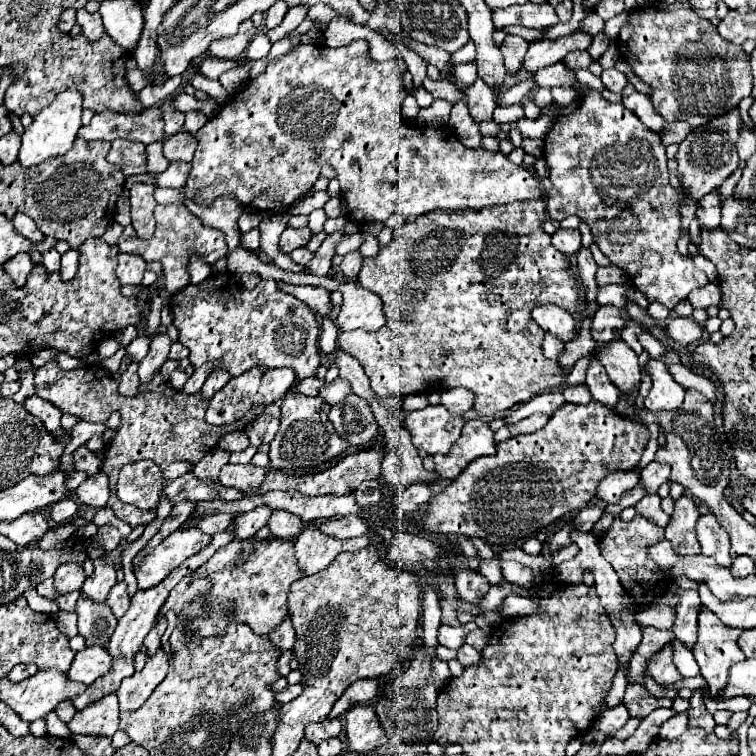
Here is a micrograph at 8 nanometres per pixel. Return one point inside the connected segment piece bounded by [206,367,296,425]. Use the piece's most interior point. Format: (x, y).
(259, 385)

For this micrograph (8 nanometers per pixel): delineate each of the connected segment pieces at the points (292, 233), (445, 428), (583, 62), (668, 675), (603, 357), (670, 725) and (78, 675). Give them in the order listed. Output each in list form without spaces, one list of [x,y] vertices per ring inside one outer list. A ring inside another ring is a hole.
[[[286,227],[284,233],[280,235],[280,251],[282,253],[292,253],[294,249],[298,247],[306,247],[306,243],[310,241],[312,237],[312,231],[308,227],[304,229],[292,229],[292,227]]]
[[[428,405],[426,409],[412,411],[404,423],[412,435],[412,443],[420,451],[428,455],[448,455],[450,447],[460,437],[464,417],[448,413],[444,405]]]
[[[572,51],[566,55],[566,63],[572,67],[572,69],[586,69],[590,63],[592,63],[592,57],[588,55],[588,51]]]
[[[666,645],[662,651],[658,651],[654,655],[654,659],[648,663],[648,673],[656,679],[656,683],[664,683],[664,685],[672,685],[680,679],[684,679],[680,675],[680,671],[676,669],[674,665],[674,659],[672,659],[672,653],[674,653],[674,647],[672,645]]]
[[[612,341],[596,351],[598,361],[606,367],[612,383],[624,393],[632,393],[640,383],[638,355],[628,347],[626,341]]]
[[[676,713],[674,717],[662,723],[658,737],[672,741],[672,739],[678,739],[686,729],[688,729],[688,713]]]
[[[86,647],[76,653],[74,663],[68,671],[68,679],[92,685],[98,677],[112,669],[112,657],[104,647]]]

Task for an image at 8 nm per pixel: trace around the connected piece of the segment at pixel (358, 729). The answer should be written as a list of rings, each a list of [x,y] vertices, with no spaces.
[[[354,705],[346,711],[346,741],[350,751],[368,755],[376,747],[382,747],[388,739],[384,735],[384,729],[380,727],[380,721],[370,705]]]

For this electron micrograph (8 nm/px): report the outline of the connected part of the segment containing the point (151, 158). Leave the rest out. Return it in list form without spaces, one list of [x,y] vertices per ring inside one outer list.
[[[162,143],[148,145],[146,153],[148,153],[148,165],[146,165],[148,173],[162,173],[168,169],[170,161],[164,159],[164,155],[162,155]]]

